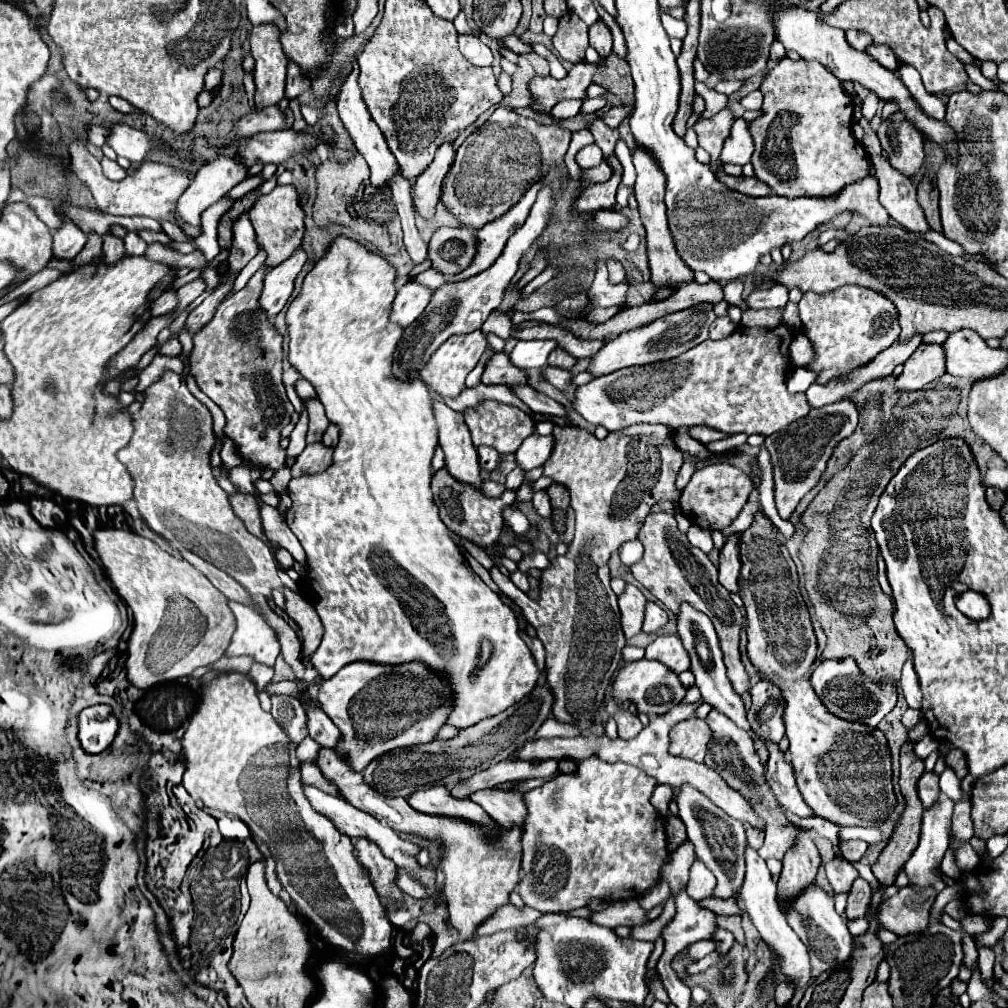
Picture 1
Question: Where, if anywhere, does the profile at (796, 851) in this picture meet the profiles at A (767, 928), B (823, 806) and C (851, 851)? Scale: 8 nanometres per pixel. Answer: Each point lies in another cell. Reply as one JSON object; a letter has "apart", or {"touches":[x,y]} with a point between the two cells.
{"A":{"touches":[777,897]},"B":"apart","C":"apart"}

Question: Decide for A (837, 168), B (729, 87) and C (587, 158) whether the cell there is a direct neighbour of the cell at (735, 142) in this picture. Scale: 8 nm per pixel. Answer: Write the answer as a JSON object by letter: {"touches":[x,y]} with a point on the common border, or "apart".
{"A":{"touches":[752,141]},"B":"apart","C":"apart"}

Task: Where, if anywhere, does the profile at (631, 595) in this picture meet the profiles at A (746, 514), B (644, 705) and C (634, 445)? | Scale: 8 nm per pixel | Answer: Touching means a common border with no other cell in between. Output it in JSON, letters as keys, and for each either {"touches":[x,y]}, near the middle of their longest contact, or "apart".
{"A":"apart","B":"apart","C":{"touches":[619,618]}}

